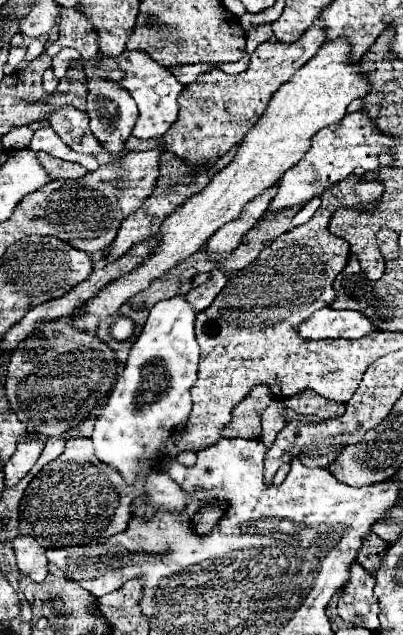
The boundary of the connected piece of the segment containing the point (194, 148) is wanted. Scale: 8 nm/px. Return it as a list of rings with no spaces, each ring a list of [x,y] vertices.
[[[319,18],[305,30],[305,34],[291,44],[281,42],[263,42],[251,54],[251,64],[241,74],[225,74],[219,68],[211,68],[201,74],[195,82],[187,84],[179,96],[179,118],[177,122],[161,136],[153,140],[129,138],[125,142],[127,150],[153,150],[163,146],[165,150],[177,154],[189,164],[213,164],[221,154],[225,154],[235,142],[247,134],[247,130],[257,122],[259,114],[267,108],[271,96],[287,82],[291,76],[307,62],[321,44],[327,40],[325,26]]]

